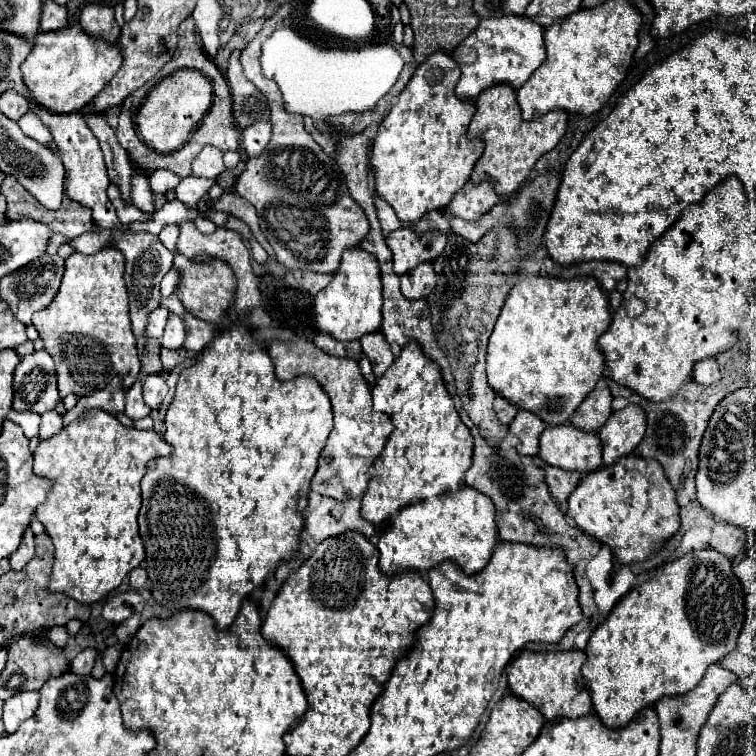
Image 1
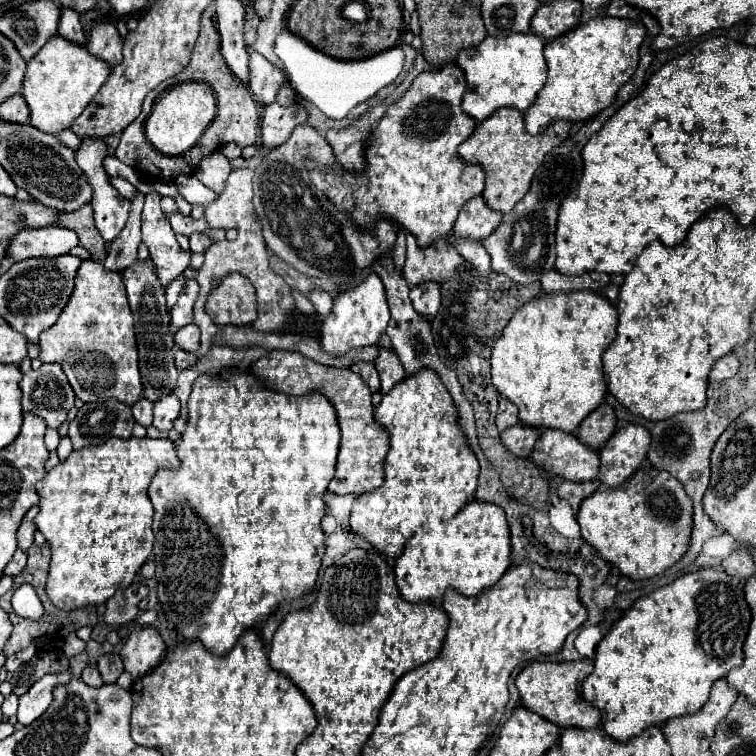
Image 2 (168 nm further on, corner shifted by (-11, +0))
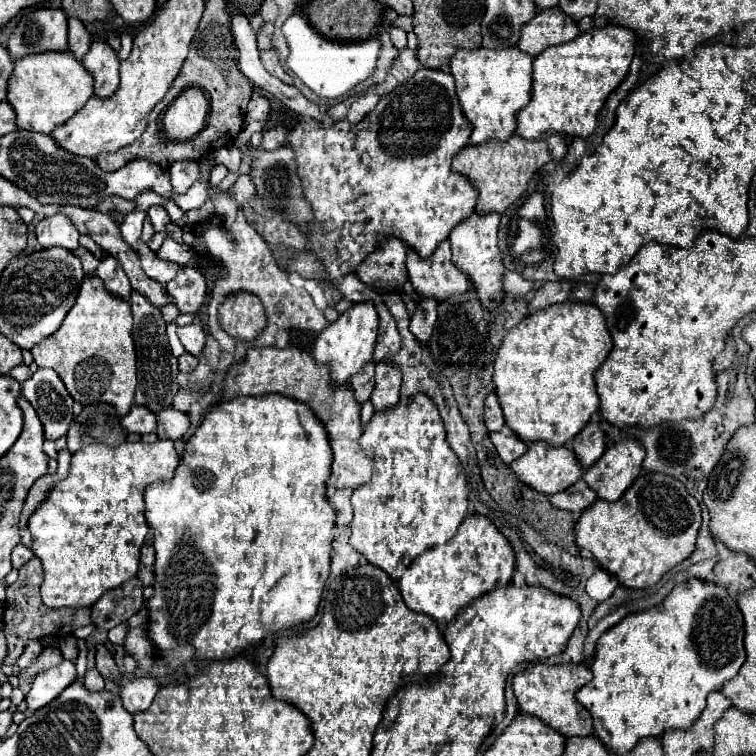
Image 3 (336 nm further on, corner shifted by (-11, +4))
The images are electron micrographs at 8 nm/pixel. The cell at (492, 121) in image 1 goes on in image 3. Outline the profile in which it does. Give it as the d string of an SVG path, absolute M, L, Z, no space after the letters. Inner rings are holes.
M515 135L511 137L511 141L489 141L487 145L469 145L467 149L461 149L453 157L451 171L467 177L469 183L477 189L479 195L477 195L475 213L479 215L487 215L493 211L505 213L505 209L525 193L533 173L549 161L563 159L565 153L567 153L567 145L561 135L551 135L549 141L543 139L527 141Z

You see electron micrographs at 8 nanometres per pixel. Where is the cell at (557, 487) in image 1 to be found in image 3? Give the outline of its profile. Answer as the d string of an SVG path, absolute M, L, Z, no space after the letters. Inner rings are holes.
M579 479L575 485L567 487L565 491L551 495L549 501L557 509L563 509L569 513L581 513L597 501L597 493L583 479Z

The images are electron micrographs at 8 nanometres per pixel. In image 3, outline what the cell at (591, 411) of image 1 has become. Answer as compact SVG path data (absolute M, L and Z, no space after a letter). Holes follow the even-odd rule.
M589 423L579 435L569 441L571 451L577 455L583 469L591 467L605 451L605 435L597 423Z

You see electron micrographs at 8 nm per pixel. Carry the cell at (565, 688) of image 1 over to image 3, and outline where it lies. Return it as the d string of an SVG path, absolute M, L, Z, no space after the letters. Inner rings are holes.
M535 663L529 669L513 677L513 693L519 703L519 711L541 719L563 737L587 737L593 733L591 715L575 701L575 693L591 681L591 669L579 665L547 665Z

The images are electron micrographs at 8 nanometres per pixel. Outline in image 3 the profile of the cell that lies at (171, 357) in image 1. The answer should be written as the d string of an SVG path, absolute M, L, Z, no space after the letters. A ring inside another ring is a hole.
M183 353L183 355L179 357L179 371L181 371L181 373L191 373L191 371L197 367L197 363L199 363L197 357L193 357L193 355L189 355L189 353Z

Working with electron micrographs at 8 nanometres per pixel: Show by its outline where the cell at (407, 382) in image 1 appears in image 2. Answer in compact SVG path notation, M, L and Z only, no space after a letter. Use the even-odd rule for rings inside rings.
M427 367L407 375L387 395L383 395L375 409L375 421L381 423L391 437L391 449L385 459L385 485L357 497L351 513L351 529L371 541L385 559L395 559L417 527L440 526L473 499L479 477L479 461L459 425L459 411L453 397L441 383L439 375Z

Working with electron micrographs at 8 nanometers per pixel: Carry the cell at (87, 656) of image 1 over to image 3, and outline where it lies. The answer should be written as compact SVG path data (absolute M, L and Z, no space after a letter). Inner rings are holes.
M89 669L85 673L85 677L83 677L83 683L85 683L85 687L89 691L103 691L103 687L105 687L103 677L101 677L101 673L97 669Z

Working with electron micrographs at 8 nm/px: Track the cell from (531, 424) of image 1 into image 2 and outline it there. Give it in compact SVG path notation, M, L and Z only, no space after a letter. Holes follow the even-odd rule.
M517 423L515 427L509 427L501 433L501 441L507 445L507 449L519 457L529 457L533 453L533 447L541 435L541 429L529 427L523 423Z

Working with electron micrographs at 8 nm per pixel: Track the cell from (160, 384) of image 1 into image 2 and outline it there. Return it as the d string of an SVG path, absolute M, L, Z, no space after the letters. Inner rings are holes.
M167 393L161 399L157 399L155 407L153 407L153 413L155 413L153 425L157 429L169 431L173 427L173 421L179 417L179 399L177 399L177 395Z

